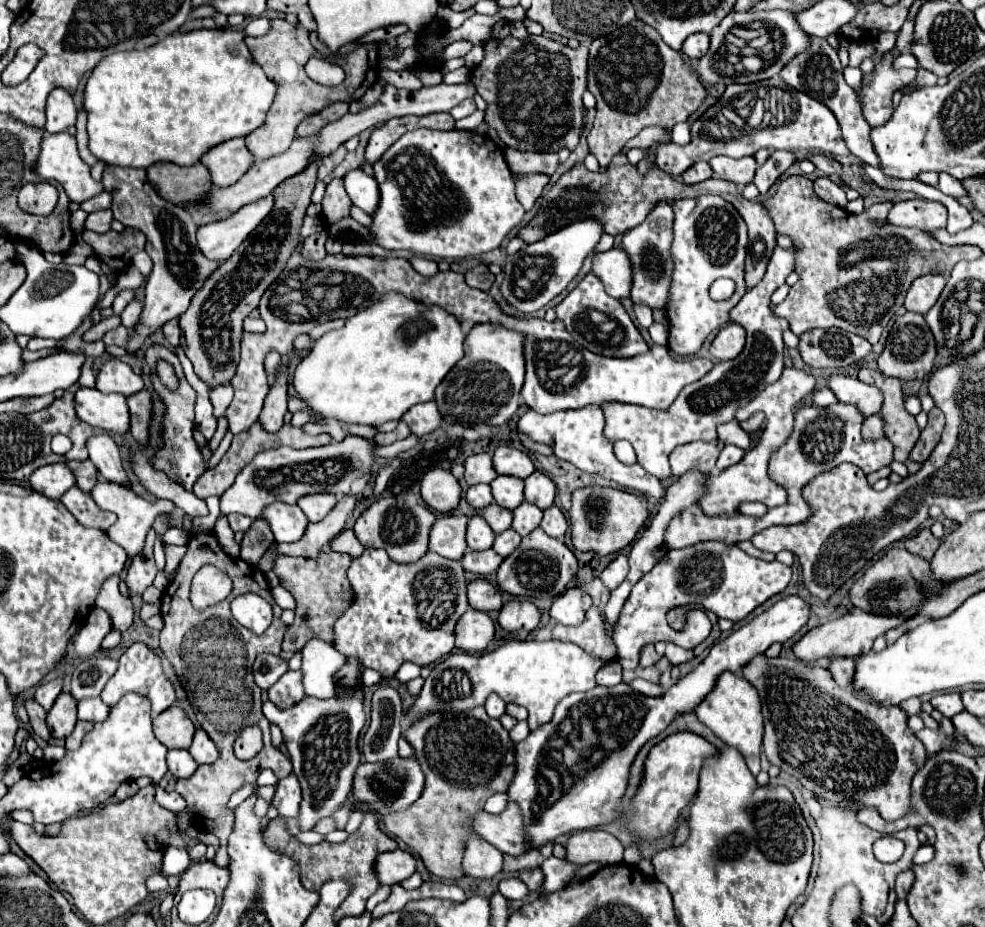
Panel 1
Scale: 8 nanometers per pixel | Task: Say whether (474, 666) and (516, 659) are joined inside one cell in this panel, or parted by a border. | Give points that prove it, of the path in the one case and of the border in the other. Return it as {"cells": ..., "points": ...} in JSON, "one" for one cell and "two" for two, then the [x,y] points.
{"cells":"one","points":[[495,665]]}

